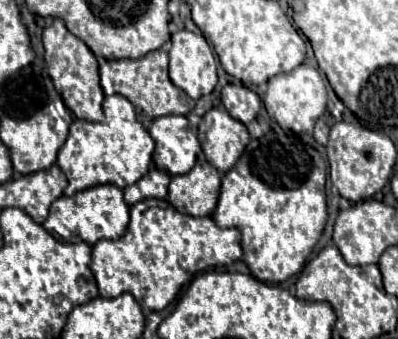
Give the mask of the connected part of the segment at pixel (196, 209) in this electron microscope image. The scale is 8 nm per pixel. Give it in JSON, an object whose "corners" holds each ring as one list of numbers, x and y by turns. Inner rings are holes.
{"corners":[[202,155,192,171,172,177,168,188,168,203,180,213,192,217,208,217,214,213,220,195,220,171,216,171]]}

